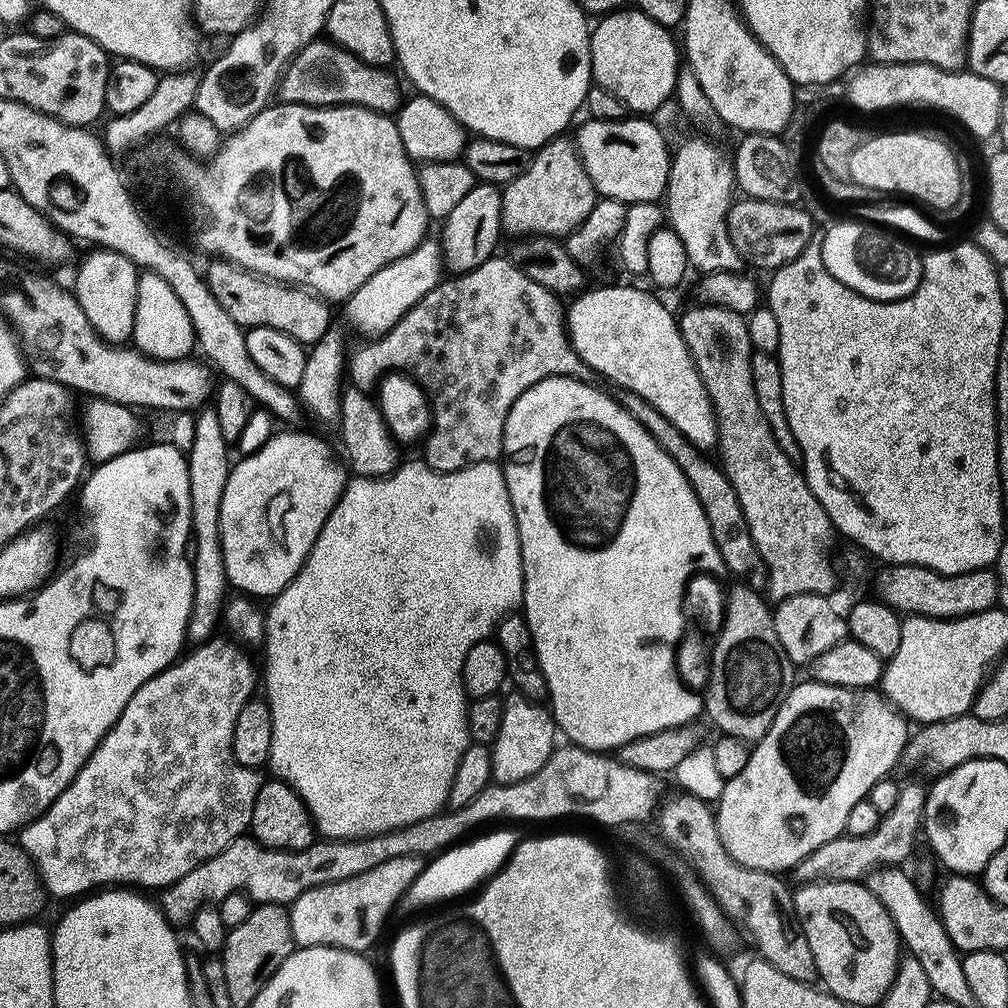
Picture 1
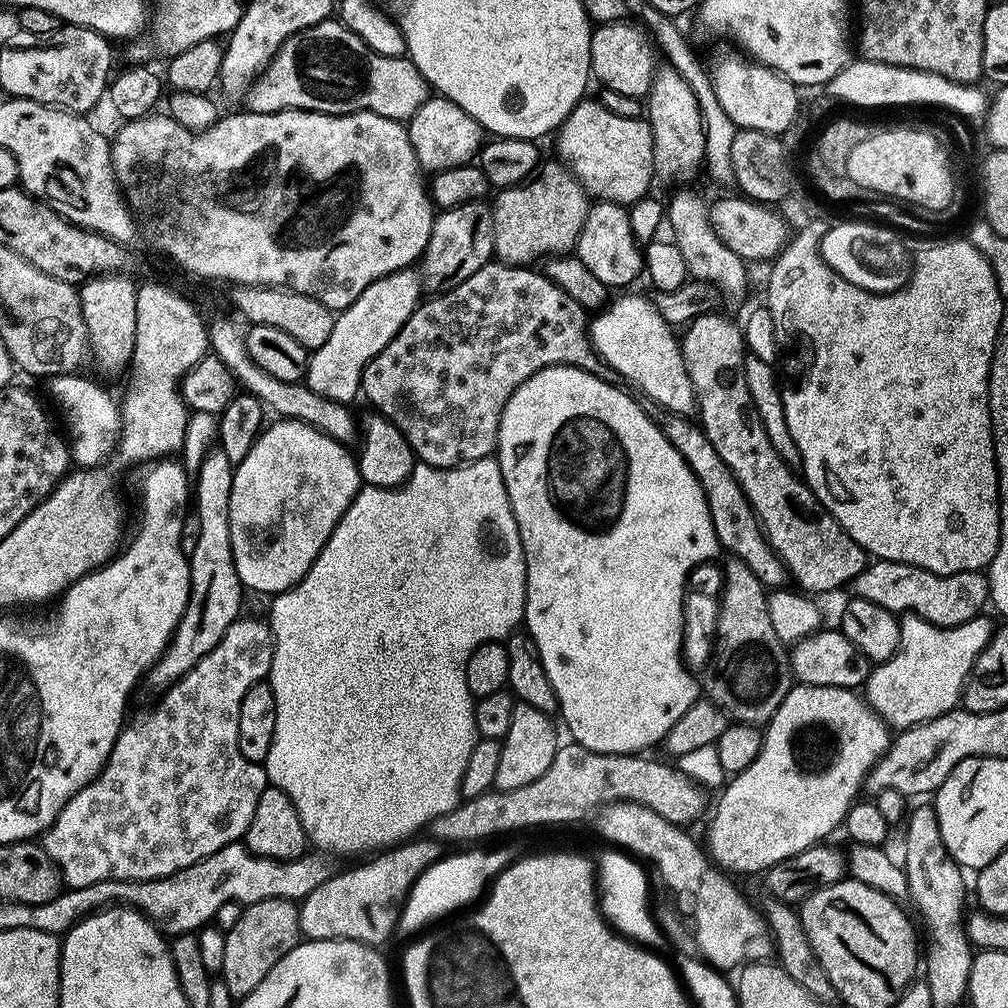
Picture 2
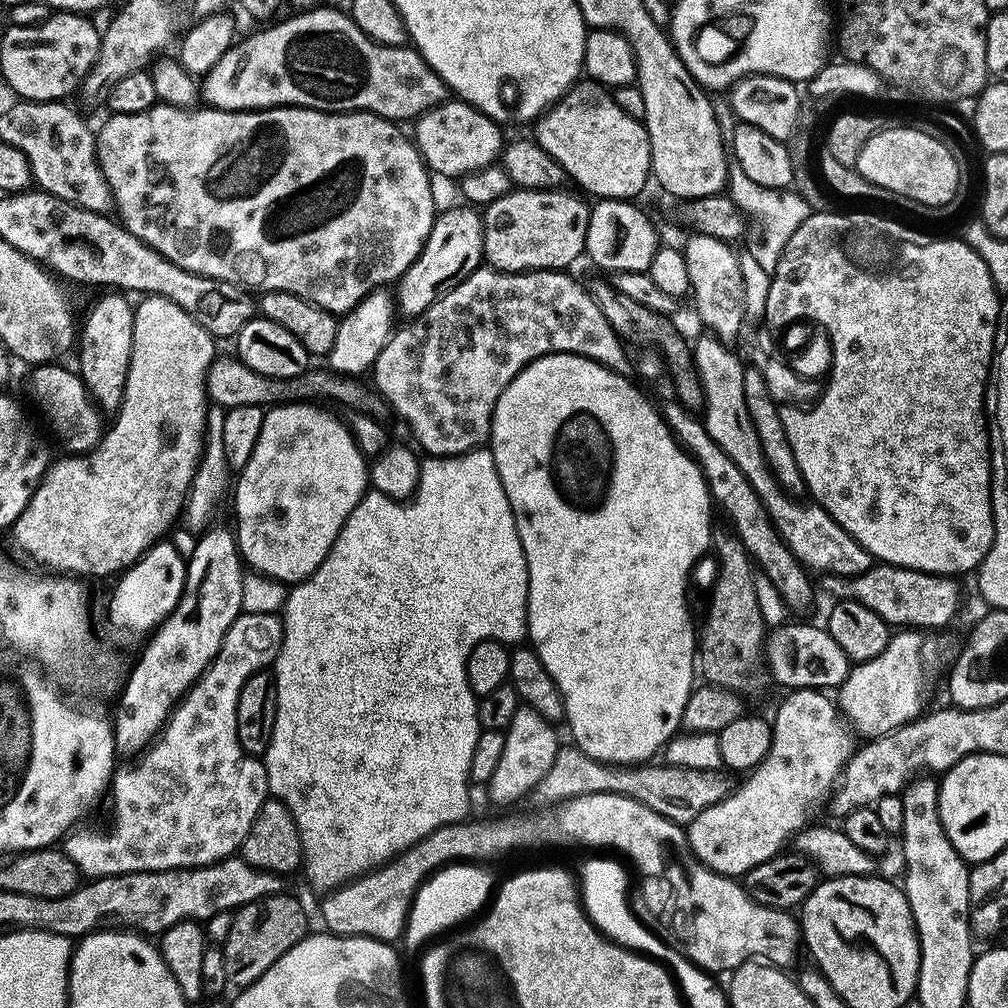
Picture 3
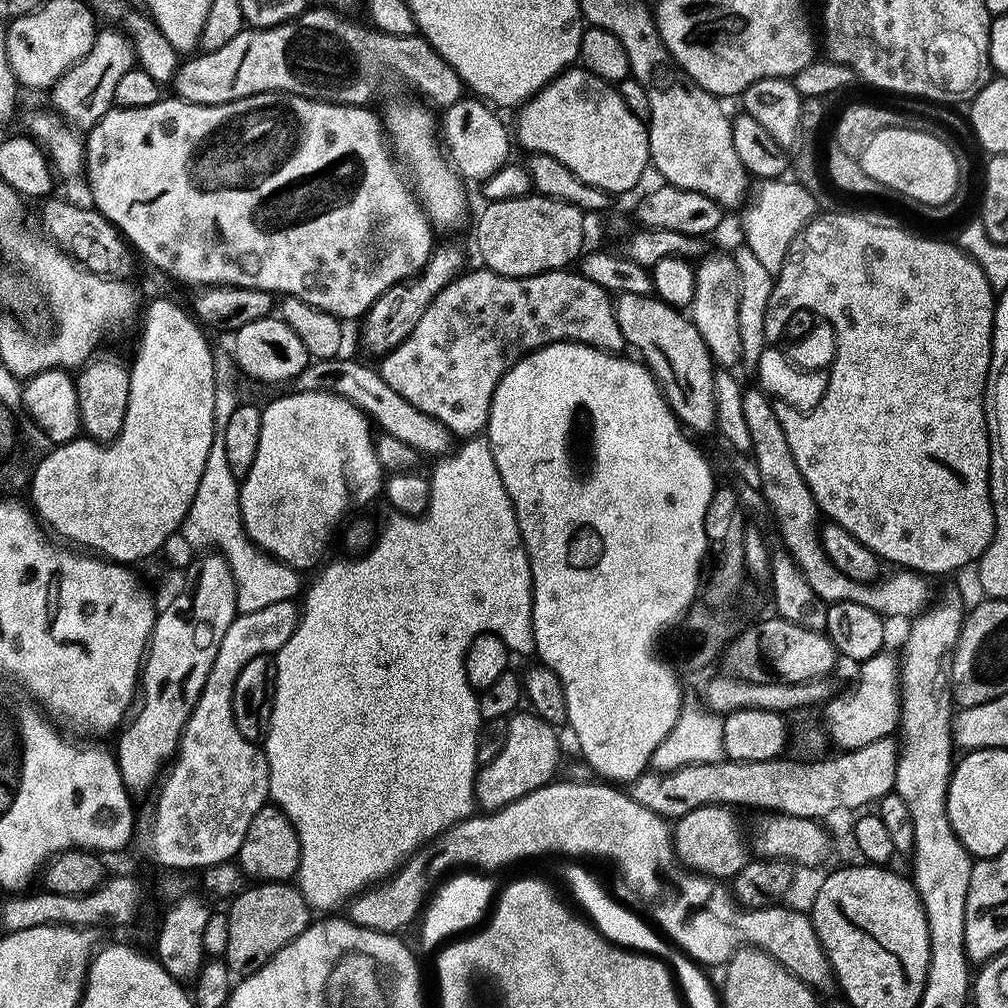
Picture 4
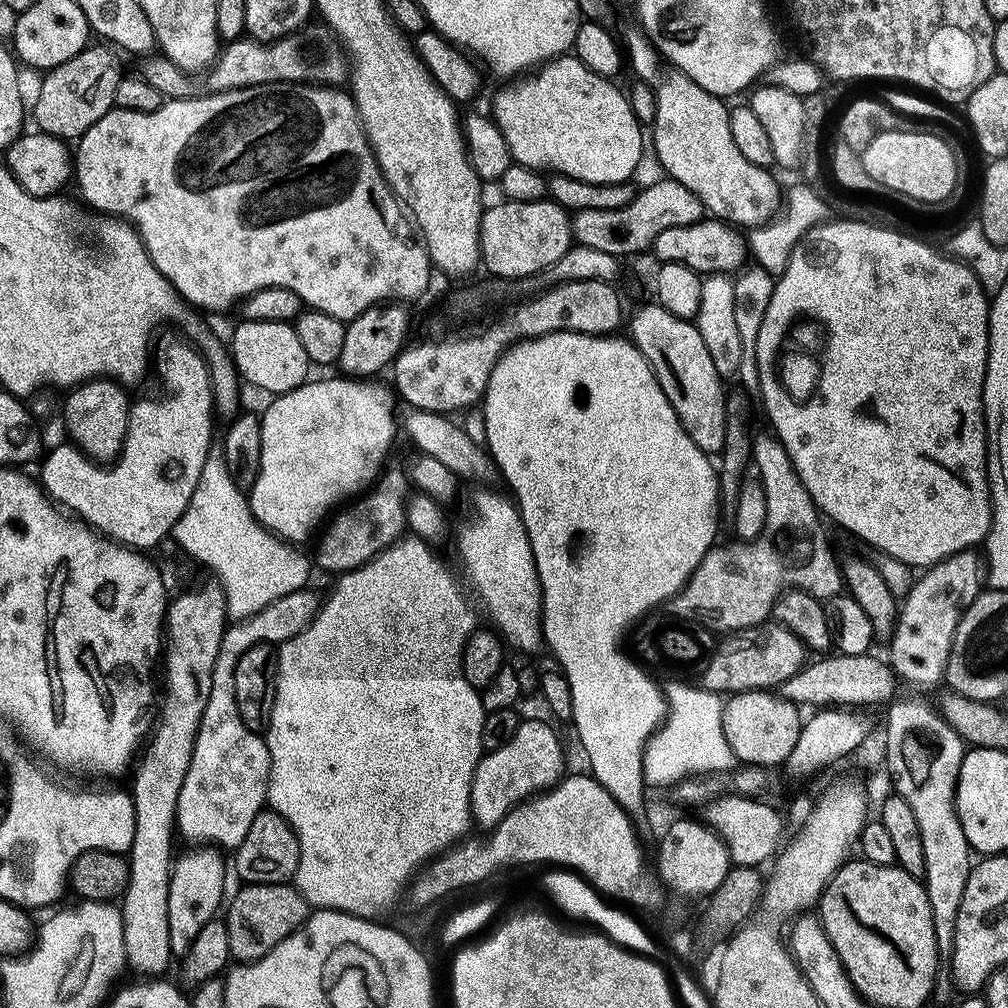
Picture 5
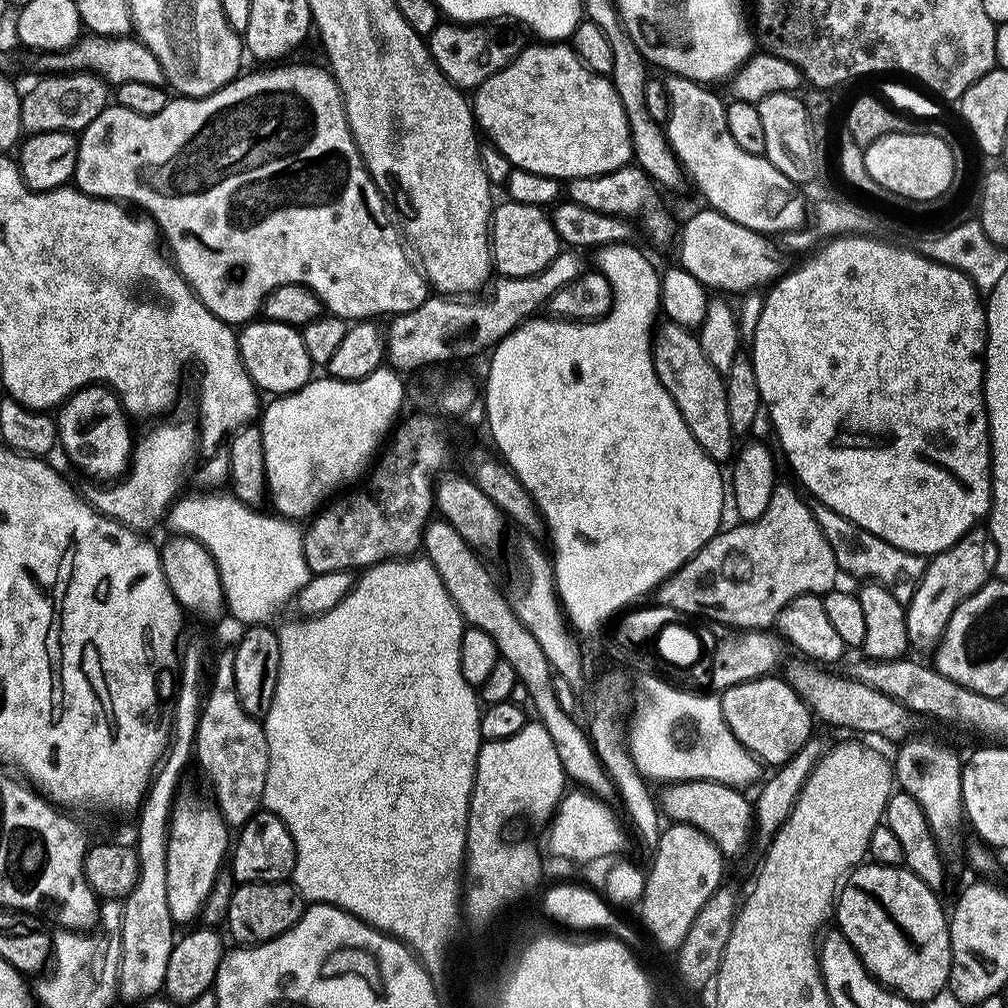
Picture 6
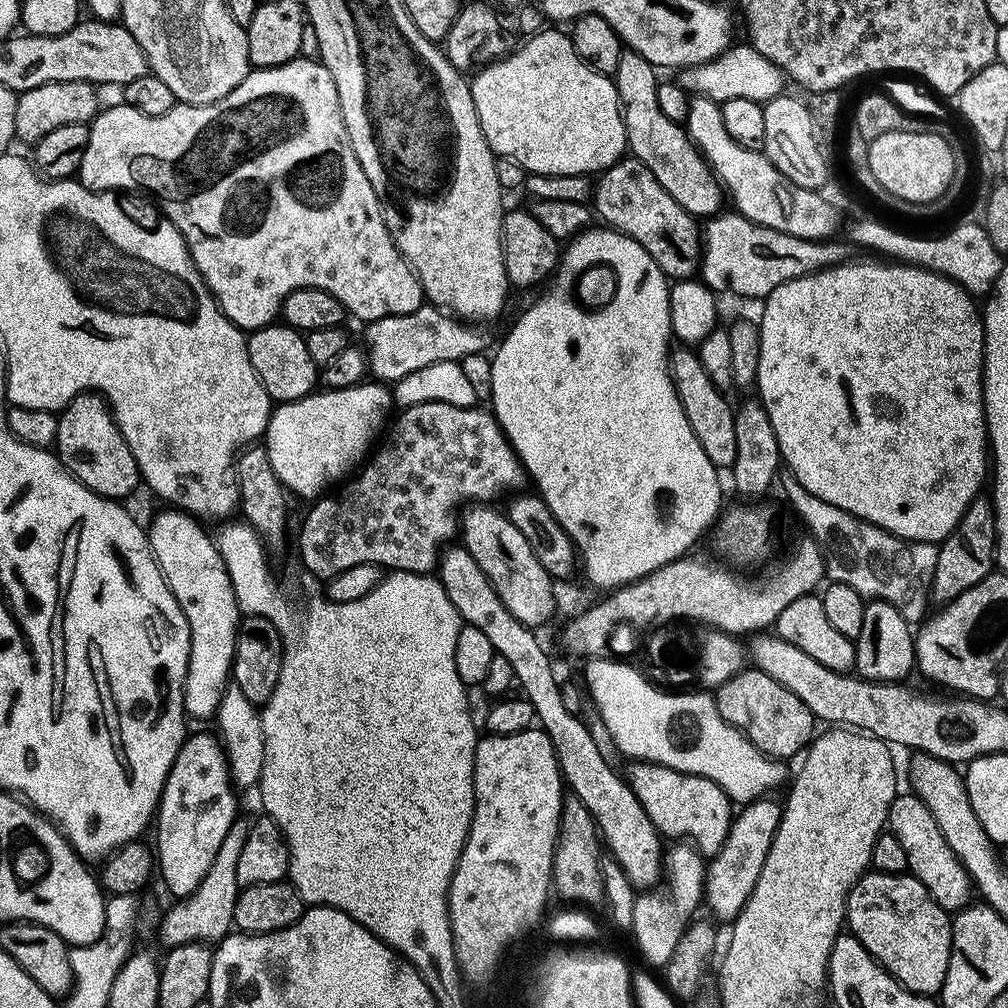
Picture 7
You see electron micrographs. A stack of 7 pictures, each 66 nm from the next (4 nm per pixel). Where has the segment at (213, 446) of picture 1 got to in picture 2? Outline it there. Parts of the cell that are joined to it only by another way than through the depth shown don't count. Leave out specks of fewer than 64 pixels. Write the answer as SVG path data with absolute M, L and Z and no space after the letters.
M219 446L204 456L194 473L194 508L196 504L196 541L190 544L188 569L190 590L186 610L174 630L172 640L155 664L146 673L146 684L157 690L170 687L174 681L185 676L198 661L206 658L222 634L241 615L240 592L242 585L238 570L234 570L234 554L230 550L230 490L234 465Z

